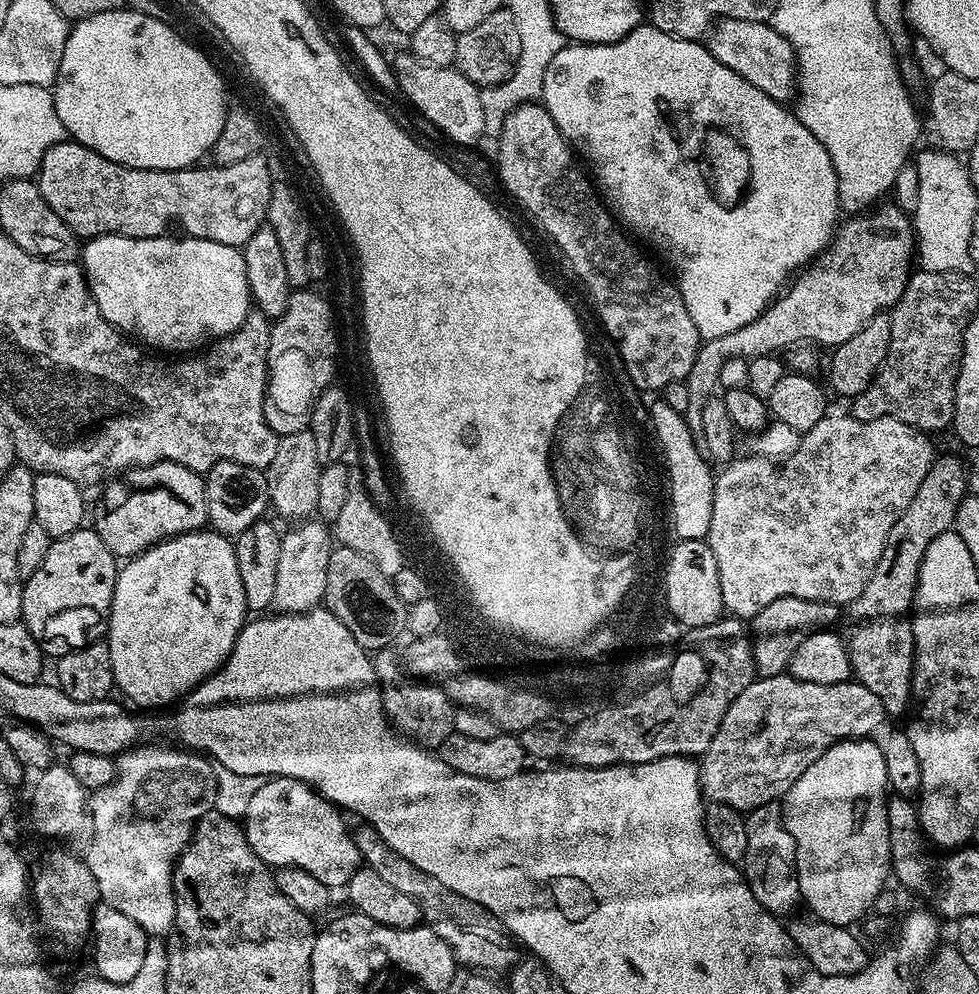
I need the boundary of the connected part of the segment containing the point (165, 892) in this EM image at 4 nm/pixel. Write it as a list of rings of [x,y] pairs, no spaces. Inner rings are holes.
[[[143,744],[119,753],[115,780],[91,793],[94,838],[86,859],[90,874],[94,874],[94,882],[98,882],[101,901],[126,914],[126,918],[134,921],[149,937],[164,938],[176,927],[172,870],[192,839],[194,825],[200,821],[202,814],[213,811],[218,772],[213,761],[199,752],[180,746],[171,748],[168,744]]]

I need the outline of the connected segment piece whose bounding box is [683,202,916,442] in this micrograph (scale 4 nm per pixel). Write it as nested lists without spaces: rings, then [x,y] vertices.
[[[889,202],[885,208],[874,211],[853,215],[845,224],[843,221],[833,235],[832,243],[819,257],[818,262],[813,263],[803,274],[797,275],[791,281],[787,291],[773,300],[762,315],[754,318],[754,322],[734,330],[731,334],[722,334],[722,338],[704,340],[701,343],[698,354],[694,358],[694,366],[690,366],[690,374],[686,381],[690,390],[690,403],[683,413],[686,426],[690,428],[690,434],[695,440],[703,441],[702,409],[708,400],[717,395],[722,365],[728,362],[732,356],[745,358],[774,356],[781,351],[779,348],[792,350],[797,346],[807,344],[831,350],[836,345],[846,342],[846,338],[854,338],[854,334],[858,334],[858,330],[862,330],[862,326],[866,326],[866,322],[870,322],[870,318],[874,318],[880,312],[888,312],[894,305],[900,303],[900,299],[908,288],[908,278],[914,271],[916,250],[914,220],[905,209],[892,202]]]

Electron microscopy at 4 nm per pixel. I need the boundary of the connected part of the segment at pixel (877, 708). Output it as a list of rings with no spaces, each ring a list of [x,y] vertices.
[[[791,674],[760,676],[734,698],[726,718],[722,718],[722,726],[718,726],[718,734],[714,734],[714,742],[704,751],[699,761],[700,790],[705,801],[734,806],[734,810],[745,814],[763,804],[777,803],[802,778],[806,766],[822,758],[826,749],[843,740],[871,737],[883,720],[886,713],[882,702],[866,686],[851,679],[841,684],[819,684],[795,680]]]

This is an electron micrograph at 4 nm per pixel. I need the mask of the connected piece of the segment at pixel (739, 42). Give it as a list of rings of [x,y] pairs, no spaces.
[[[721,18],[711,29],[706,40],[706,47],[712,51],[714,58],[718,58],[718,62],[722,62],[722,66],[730,66],[734,74],[758,86],[762,94],[781,102],[791,101],[797,95],[796,52],[787,38],[778,34],[778,30],[772,27],[771,23],[762,20]]]

